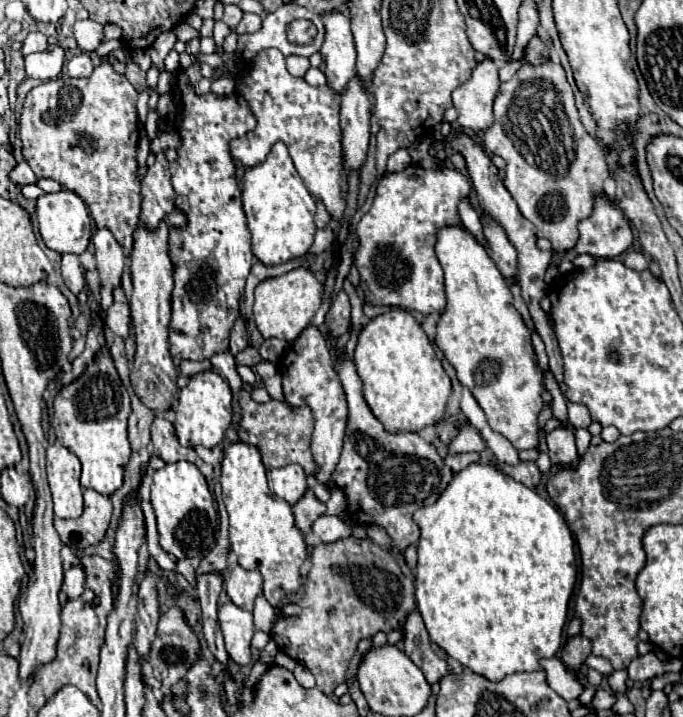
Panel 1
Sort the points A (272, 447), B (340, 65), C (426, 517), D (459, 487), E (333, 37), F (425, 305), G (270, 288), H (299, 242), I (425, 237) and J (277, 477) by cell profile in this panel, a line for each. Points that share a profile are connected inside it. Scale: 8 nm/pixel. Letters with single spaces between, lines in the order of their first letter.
A
B E
C D
F I
G
H
J

